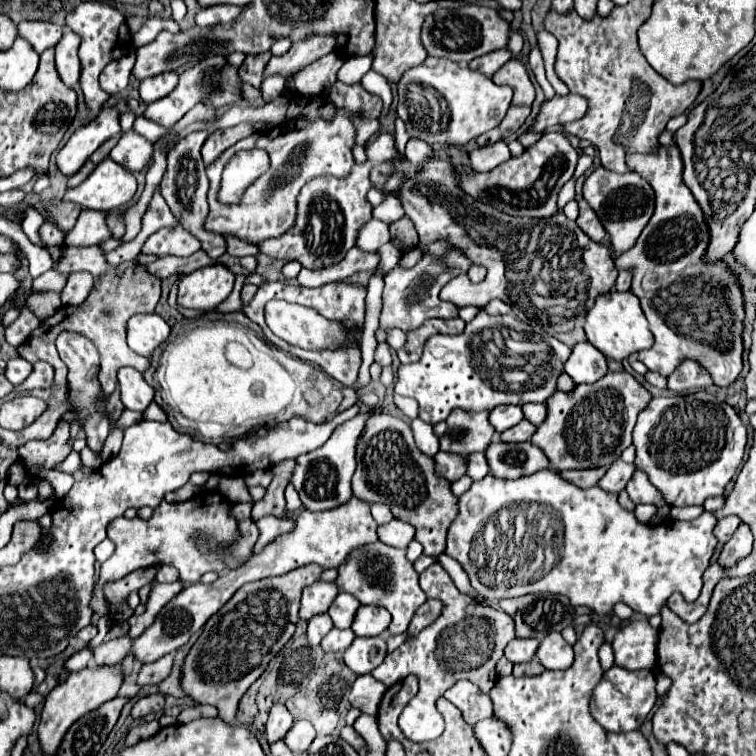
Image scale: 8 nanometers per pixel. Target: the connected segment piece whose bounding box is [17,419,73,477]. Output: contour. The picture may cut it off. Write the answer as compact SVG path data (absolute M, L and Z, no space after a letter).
M59 421L55 433L45 439L45 441L29 441L23 447L17 449L19 459L23 463L23 467L29 471L29 475L39 473L39 469L55 469L59 463L63 463L67 459L67 455L73 451L73 447L69 445L69 435L71 431L71 423L69 421Z

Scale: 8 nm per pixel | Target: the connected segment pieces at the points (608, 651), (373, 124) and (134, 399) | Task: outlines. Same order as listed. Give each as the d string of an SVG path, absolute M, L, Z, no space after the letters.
M605 643L601 649L599 649L599 659L601 659L601 669L607 671L611 665L613 665L613 649L609 643Z
M353 117L353 123L357 123L357 145L365 145L373 135L381 131L381 125L377 119Z
M121 367L117 373L121 385L121 401L131 411L145 411L153 401L153 387L149 387L143 375L133 367Z

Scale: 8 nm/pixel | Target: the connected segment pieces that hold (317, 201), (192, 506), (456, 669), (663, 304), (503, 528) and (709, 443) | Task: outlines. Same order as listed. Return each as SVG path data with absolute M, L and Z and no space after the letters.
M379 133L375 139L371 139L365 145L365 149L367 149L369 161L365 165L355 165L349 177L345 179L319 177L309 181L301 189L297 199L299 211L297 211L295 227L277 239L259 243L261 253L273 259L297 259L307 269L321 269L321 267L339 263L345 257L345 253L355 245L357 229L371 219L371 205L367 203L367 197L365 197L367 191L371 189L369 169L373 167L373 163L399 157L395 149L395 139L389 133Z
M201 491L193 499L183 501L183 503L167 503L161 501L159 507L153 511L151 519L143 521L139 517L127 519L127 517L117 517L109 523L107 527L107 537L115 543L115 553L101 565L99 569L99 581L95 583L93 597L89 601L89 607L93 615L97 617L107 617L111 603L107 601L103 593L103 585L113 583L123 579L125 575L133 573L135 569L141 567L157 567L157 565L171 565L177 567L181 573L183 583L197 583L203 573L207 571L219 571L219 561L215 555L201 555L199 549L195 549L191 535L195 531L207 531L211 533L217 543L227 547L233 537L237 535L237 521L231 515L233 511L231 501L227 501L219 491Z
M433 563L421 573L421 589L427 593L427 597L441 599L445 603L445 611L439 619L435 619L435 623L389 653L385 661L371 673L387 687L399 679L405 679L407 675L419 677L417 698L406 705L399 717L399 727L411 741L431 741L443 733L445 723L437 710L436 701L459 679L469 679L477 683L481 691L489 693L497 683L495 663L503 657L505 645L515 637L513 619L509 619L509 615L503 615L503 611L493 607L481 607L469 597L461 595L449 573L439 563Z
M661 147L657 155L631 155L627 159L631 171L637 171L655 191L655 213L649 219L647 227L639 235L637 243L621 253L615 259L615 267L619 271L629 269L633 273L633 285L631 291L639 297L641 309L645 317L649 319L649 331L655 337L655 343L651 349L637 353L639 361L647 365L649 371L669 375L683 357L693 357L703 363L711 371L711 377L715 385L725 387L731 385L739 373L741 373L741 353L743 353L743 303L741 303L741 291L735 283L733 275L725 269L725 263L717 263L717 267L705 267L705 261L701 255L705 253L705 247L709 243L709 231L705 227L701 209L697 207L697 201L693 199L691 191L685 187L681 173L683 173L683 161L679 155L679 149L665 149Z
M545 469L545 471L537 471L529 477L519 477L515 481L509 481L509 479L499 479L499 477L493 477L493 475L487 475L483 477L481 481L475 481L471 485L471 489L459 497L459 515L457 519L451 523L449 527L449 533L447 533L447 555L457 559L461 563L461 567L467 571L469 579L471 579L471 585L489 601L499 601L499 599L505 599L505 597L519 597L519 595L525 595L525 593L539 593L539 591L545 591L545 593L557 593L557 595L565 595L569 597L569 601L573 603L573 607L577 605L585 605L589 607L593 613L601 615L601 617L607 617L613 613L613 607L617 603L625 603L629 605L635 613L643 613L647 617L651 615L659 615L661 609L667 605L667 599L673 595L673 593L681 593L683 599L687 603L693 603L697 597L699 597L699 591L701 591L701 575L703 571L709 567L709 561L715 553L715 547L717 547L717 537L713 535L713 527L717 525L717 519L713 513L703 513L701 517L693 519L693 521L673 521L673 519L667 519L665 523L661 525L643 525L635 519L633 513L625 511L619 503L617 503L617 495L609 495L607 491L601 491L599 487L589 487L589 489L579 489L575 487L573 483L567 483L565 479L561 479L557 473Z
M697 391L691 395L677 395L677 397L657 397L639 413L635 431L633 431L633 445L637 449L635 465L647 473L651 485L663 495L663 499L671 507L687 507L687 505L703 505L707 497L723 495L727 483L735 475L737 467L743 461L747 443L747 427L735 413L735 409L717 399L709 391Z

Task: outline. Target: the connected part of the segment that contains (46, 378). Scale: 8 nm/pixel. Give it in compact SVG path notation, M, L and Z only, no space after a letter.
M37 361L33 365L31 375L18 386L18 391L32 390L32 389L49 389L53 385L53 367L45 361Z

